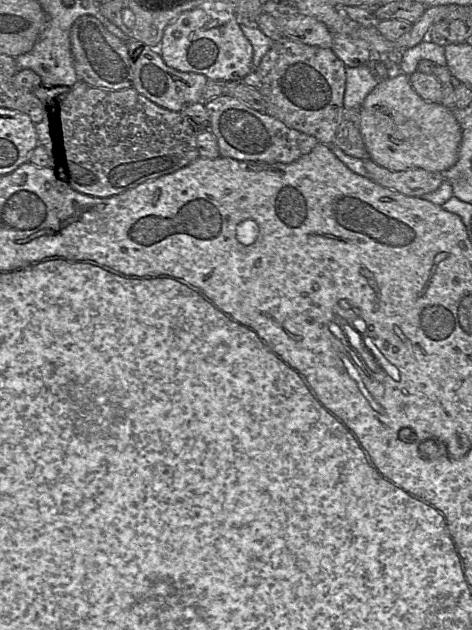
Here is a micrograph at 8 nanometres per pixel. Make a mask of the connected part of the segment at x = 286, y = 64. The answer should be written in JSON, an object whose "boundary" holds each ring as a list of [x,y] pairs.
{"boundary":[[[289,38],[274,42],[255,68],[262,82],[259,91],[267,105],[264,114],[279,119],[289,128],[315,137],[319,143],[332,146],[344,110],[346,68],[332,48],[311,46]]]}

